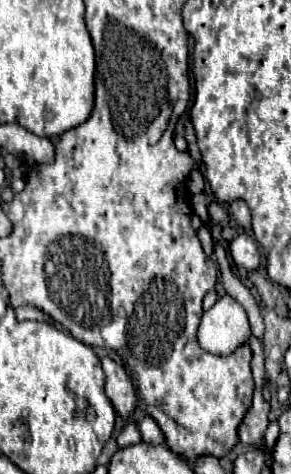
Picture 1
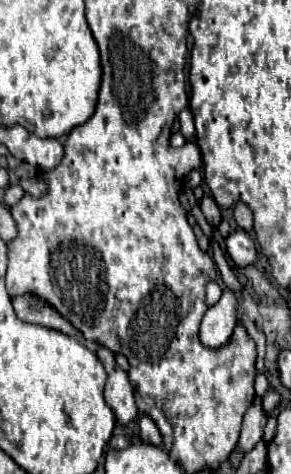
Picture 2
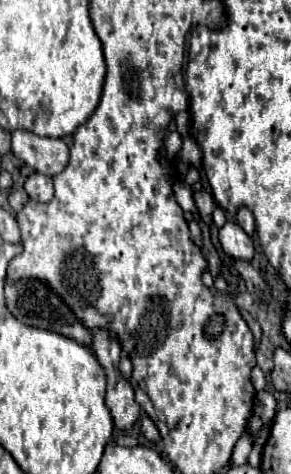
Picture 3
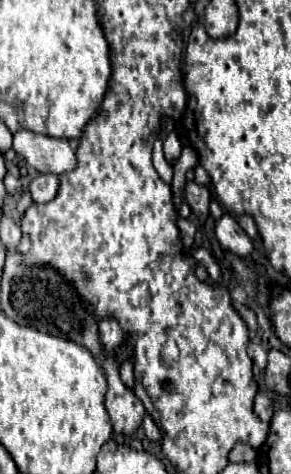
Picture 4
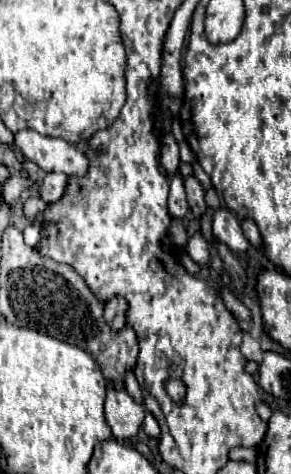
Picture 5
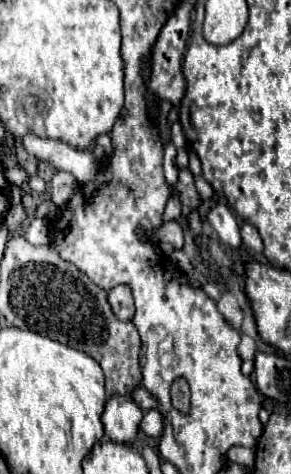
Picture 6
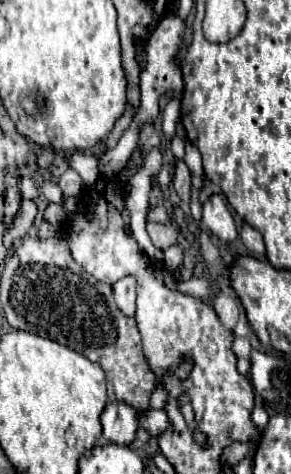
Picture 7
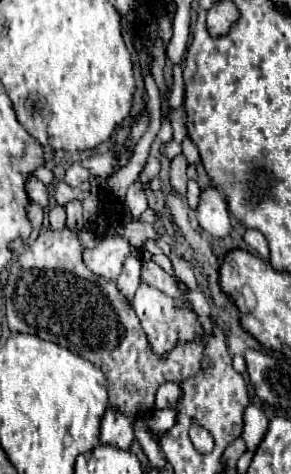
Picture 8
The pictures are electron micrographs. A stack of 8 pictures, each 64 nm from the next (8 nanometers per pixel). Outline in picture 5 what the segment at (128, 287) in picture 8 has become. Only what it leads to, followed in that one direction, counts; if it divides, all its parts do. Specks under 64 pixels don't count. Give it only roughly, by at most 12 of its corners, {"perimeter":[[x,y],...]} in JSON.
{"perimeter":[[126,298],[108,300],[104,316],[114,330],[126,324]]}

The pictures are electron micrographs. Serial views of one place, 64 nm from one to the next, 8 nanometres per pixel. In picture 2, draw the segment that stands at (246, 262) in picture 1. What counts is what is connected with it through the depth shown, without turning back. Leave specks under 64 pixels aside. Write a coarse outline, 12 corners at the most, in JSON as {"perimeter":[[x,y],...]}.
{"perimeter":[[244,230],[226,238],[226,252],[236,266],[256,260],[254,240]]}

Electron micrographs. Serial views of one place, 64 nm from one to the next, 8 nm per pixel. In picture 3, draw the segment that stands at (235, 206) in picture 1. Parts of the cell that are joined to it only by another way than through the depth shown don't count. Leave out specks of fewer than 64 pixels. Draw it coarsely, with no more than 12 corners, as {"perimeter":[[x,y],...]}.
{"perimeter":[[240,208],[236,222],[246,234],[254,234],[256,224],[250,210]]}

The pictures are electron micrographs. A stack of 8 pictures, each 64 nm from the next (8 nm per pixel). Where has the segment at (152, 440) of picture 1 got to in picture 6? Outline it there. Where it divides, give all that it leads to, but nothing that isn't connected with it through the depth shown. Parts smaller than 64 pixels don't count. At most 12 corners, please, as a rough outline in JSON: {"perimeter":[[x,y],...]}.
{"perimeter":[[158,410],[144,414],[140,428],[158,438],[164,430],[164,418]]}

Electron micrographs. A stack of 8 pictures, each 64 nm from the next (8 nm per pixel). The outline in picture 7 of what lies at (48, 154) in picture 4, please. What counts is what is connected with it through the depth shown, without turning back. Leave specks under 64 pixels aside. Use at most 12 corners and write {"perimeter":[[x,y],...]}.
{"perimeter":[[74,152],[74,168],[86,184],[98,180],[96,156]]}

